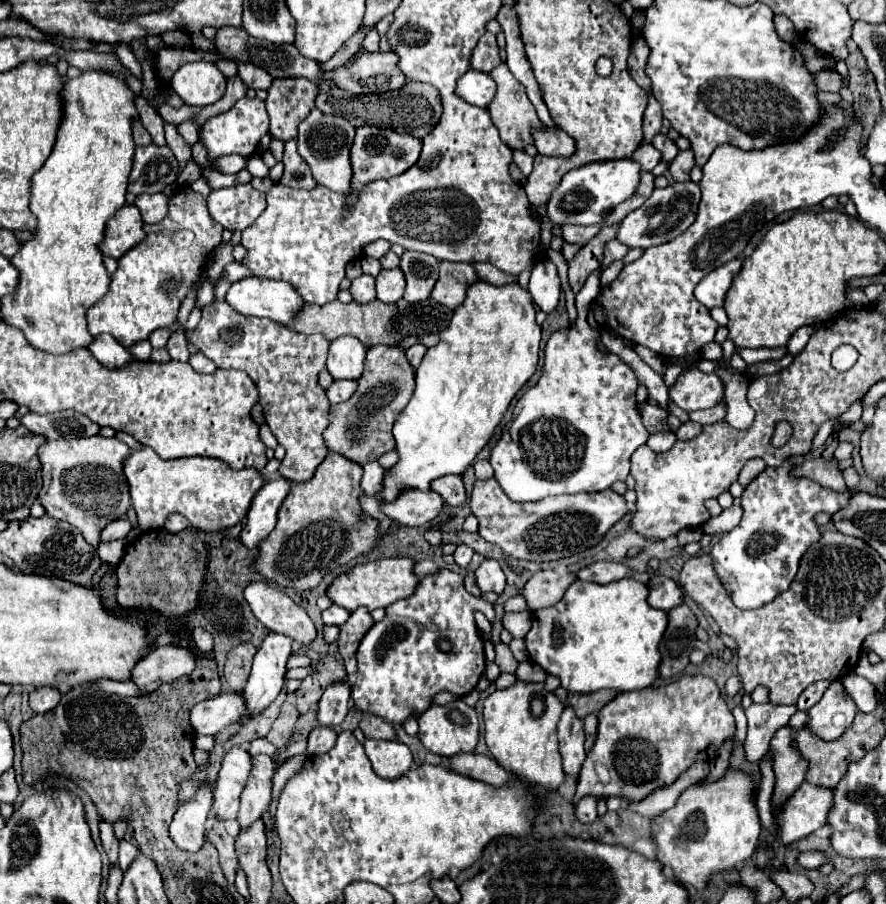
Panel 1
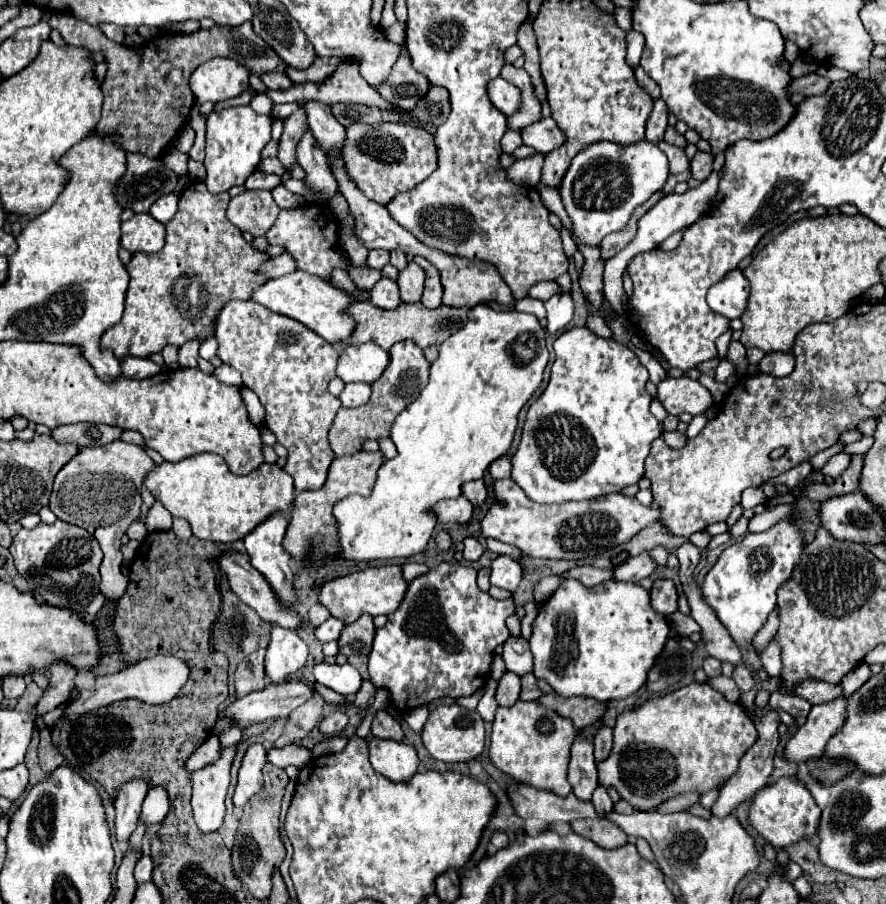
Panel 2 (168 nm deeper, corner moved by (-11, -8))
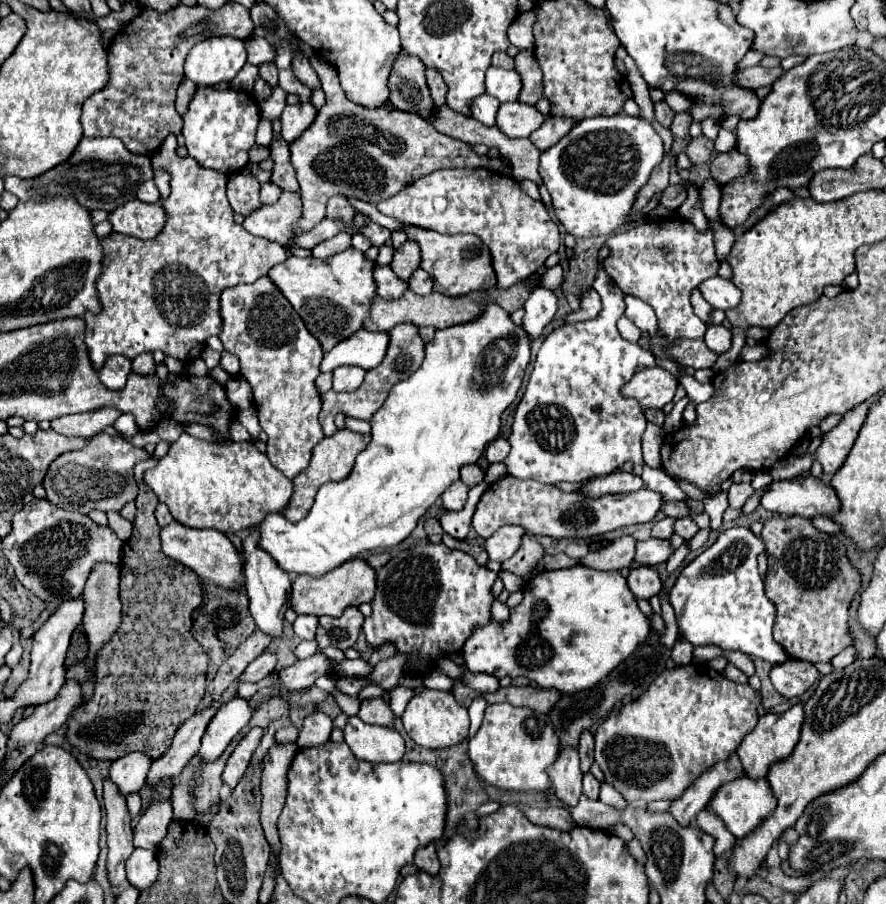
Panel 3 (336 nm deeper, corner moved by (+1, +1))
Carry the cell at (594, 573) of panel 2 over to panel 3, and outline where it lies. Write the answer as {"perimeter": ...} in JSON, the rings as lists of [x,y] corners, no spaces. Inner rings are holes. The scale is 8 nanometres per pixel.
{"perimeter":[[[621,536],[611,540],[605,548],[597,552],[589,552],[581,564],[597,570],[623,570],[629,568],[635,556],[637,540],[633,536]]]}

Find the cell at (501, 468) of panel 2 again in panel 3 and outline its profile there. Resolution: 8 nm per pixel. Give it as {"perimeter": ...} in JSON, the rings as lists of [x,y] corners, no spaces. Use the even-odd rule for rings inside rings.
{"perimeter":[[[497,438],[497,440],[493,440],[489,446],[487,446],[487,450],[485,450],[485,458],[489,460],[489,462],[503,462],[505,460],[505,456],[509,454],[509,442],[507,442],[507,438]]]}

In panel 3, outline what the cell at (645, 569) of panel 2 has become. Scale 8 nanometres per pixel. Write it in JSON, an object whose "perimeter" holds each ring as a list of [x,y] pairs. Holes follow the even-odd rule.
{"perimeter":[[[649,538],[645,542],[637,542],[635,562],[641,566],[657,566],[661,562],[667,562],[671,554],[673,554],[673,546],[669,540]]]}

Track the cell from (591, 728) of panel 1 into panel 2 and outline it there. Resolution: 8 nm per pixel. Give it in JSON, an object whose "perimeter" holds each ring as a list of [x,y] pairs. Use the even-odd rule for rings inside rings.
{"perimeter":[[[601,725],[601,729],[597,729],[595,733],[595,739],[593,739],[593,745],[595,745],[595,761],[603,761],[609,757],[609,751],[611,751],[611,729]]]}

